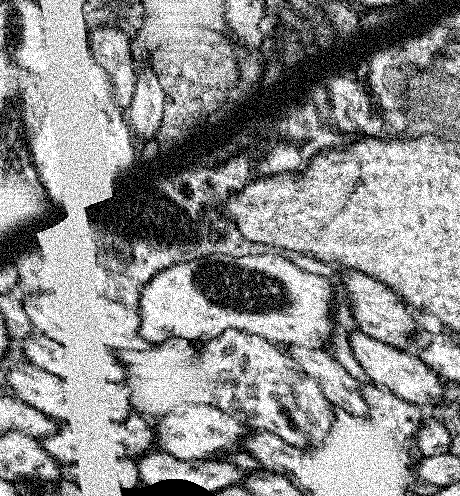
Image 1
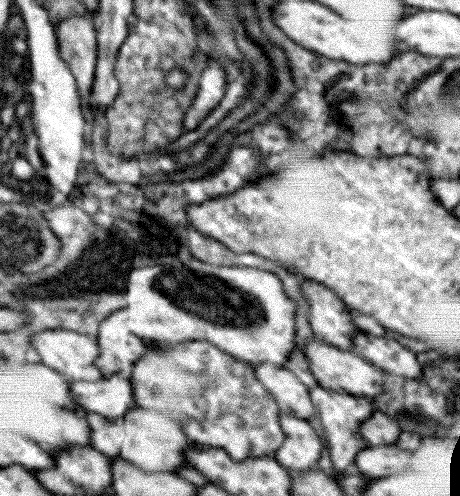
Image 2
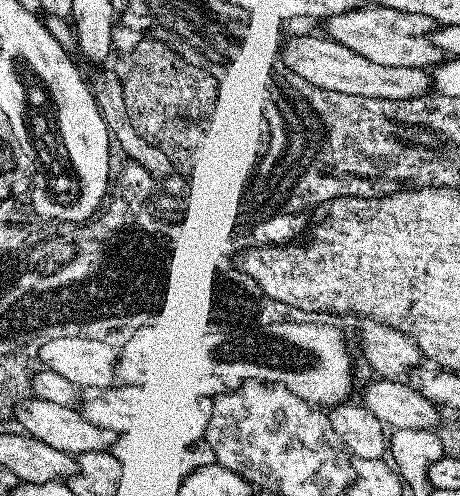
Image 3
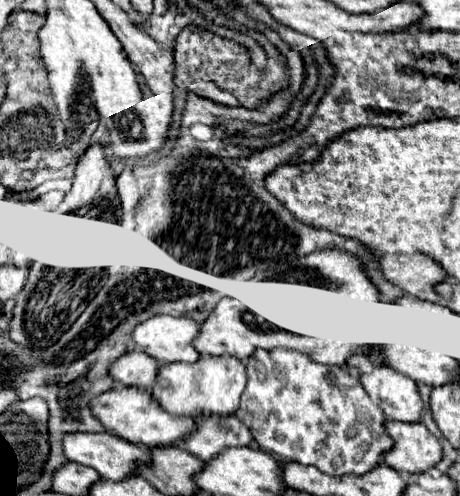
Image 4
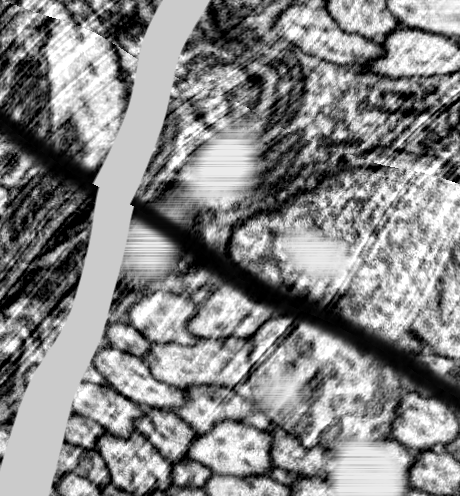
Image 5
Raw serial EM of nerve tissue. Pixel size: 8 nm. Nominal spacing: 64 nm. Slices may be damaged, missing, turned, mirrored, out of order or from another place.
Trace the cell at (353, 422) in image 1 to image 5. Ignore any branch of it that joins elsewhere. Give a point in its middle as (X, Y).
(422, 424)

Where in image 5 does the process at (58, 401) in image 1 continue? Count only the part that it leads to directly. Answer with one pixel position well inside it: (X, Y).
(125, 374)

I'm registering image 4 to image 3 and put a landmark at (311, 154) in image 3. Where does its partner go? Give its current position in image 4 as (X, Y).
(337, 92)

